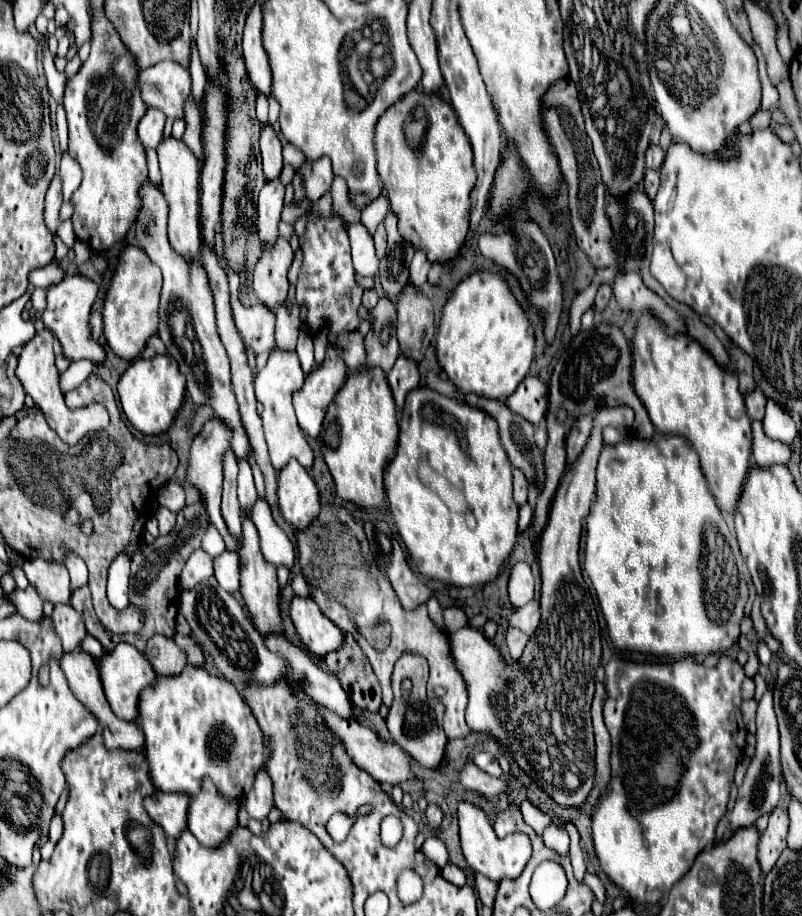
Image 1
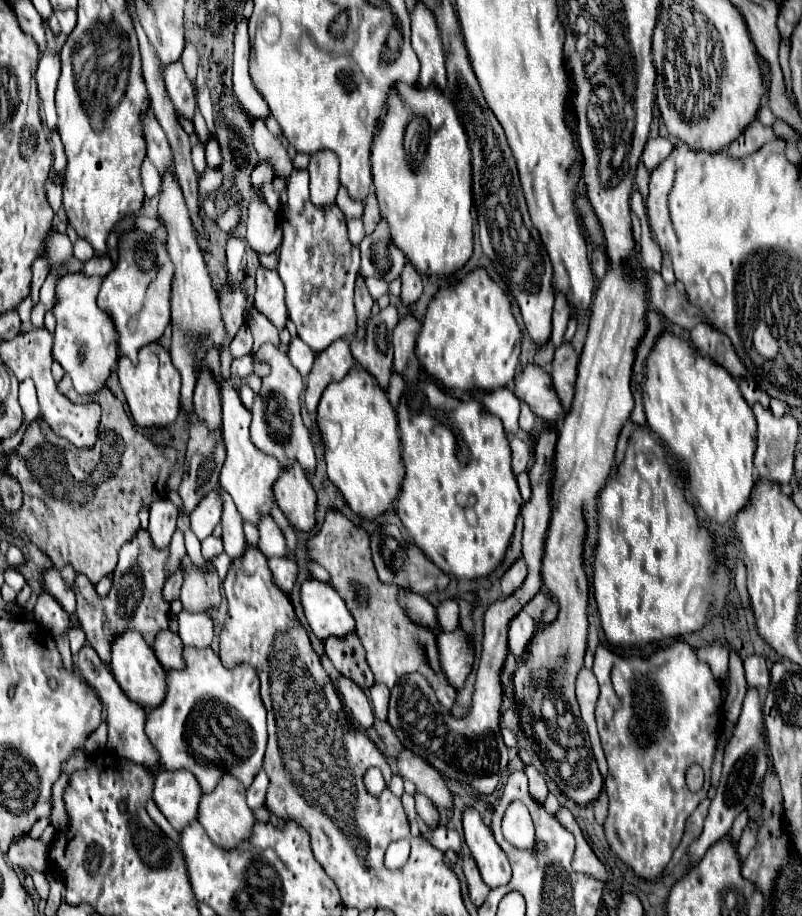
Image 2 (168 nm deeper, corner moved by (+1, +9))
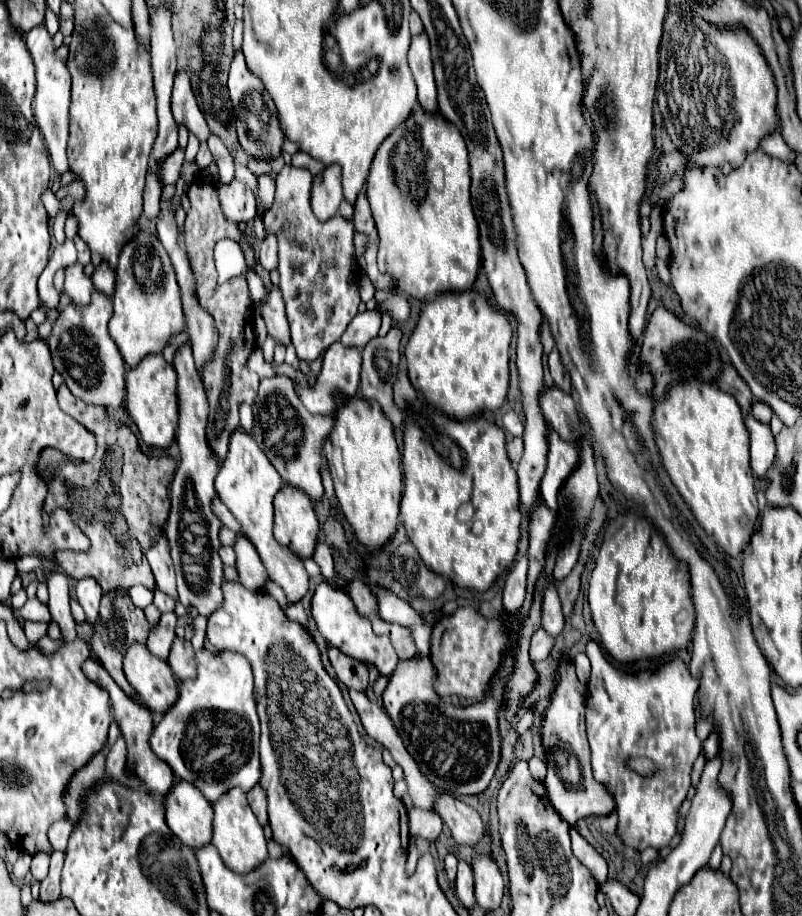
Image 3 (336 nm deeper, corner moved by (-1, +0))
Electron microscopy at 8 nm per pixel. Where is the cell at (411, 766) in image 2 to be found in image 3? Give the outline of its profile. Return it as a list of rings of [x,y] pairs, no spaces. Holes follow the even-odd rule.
[[[440,791],[438,799],[434,801],[434,811],[450,827],[452,837],[460,845],[476,845],[482,839],[484,835],[482,819],[478,811],[466,805],[462,799]]]

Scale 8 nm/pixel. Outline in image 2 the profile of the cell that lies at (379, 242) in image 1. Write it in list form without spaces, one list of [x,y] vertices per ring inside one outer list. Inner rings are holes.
[[[368,194],[364,200],[364,214],[362,214],[362,222],[364,222],[364,230],[366,234],[372,234],[376,224],[380,222],[380,210],[378,210],[378,202],[374,194]]]

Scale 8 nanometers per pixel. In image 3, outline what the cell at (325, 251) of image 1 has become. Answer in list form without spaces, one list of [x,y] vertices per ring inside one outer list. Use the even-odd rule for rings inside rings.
[[[286,165],[276,177],[276,199],[264,213],[266,229],[272,229],[280,245],[280,289],[286,303],[292,343],[304,361],[314,361],[326,347],[340,341],[358,313],[360,295],[356,283],[354,227],[344,217],[320,223],[310,209],[312,175],[306,169]]]

